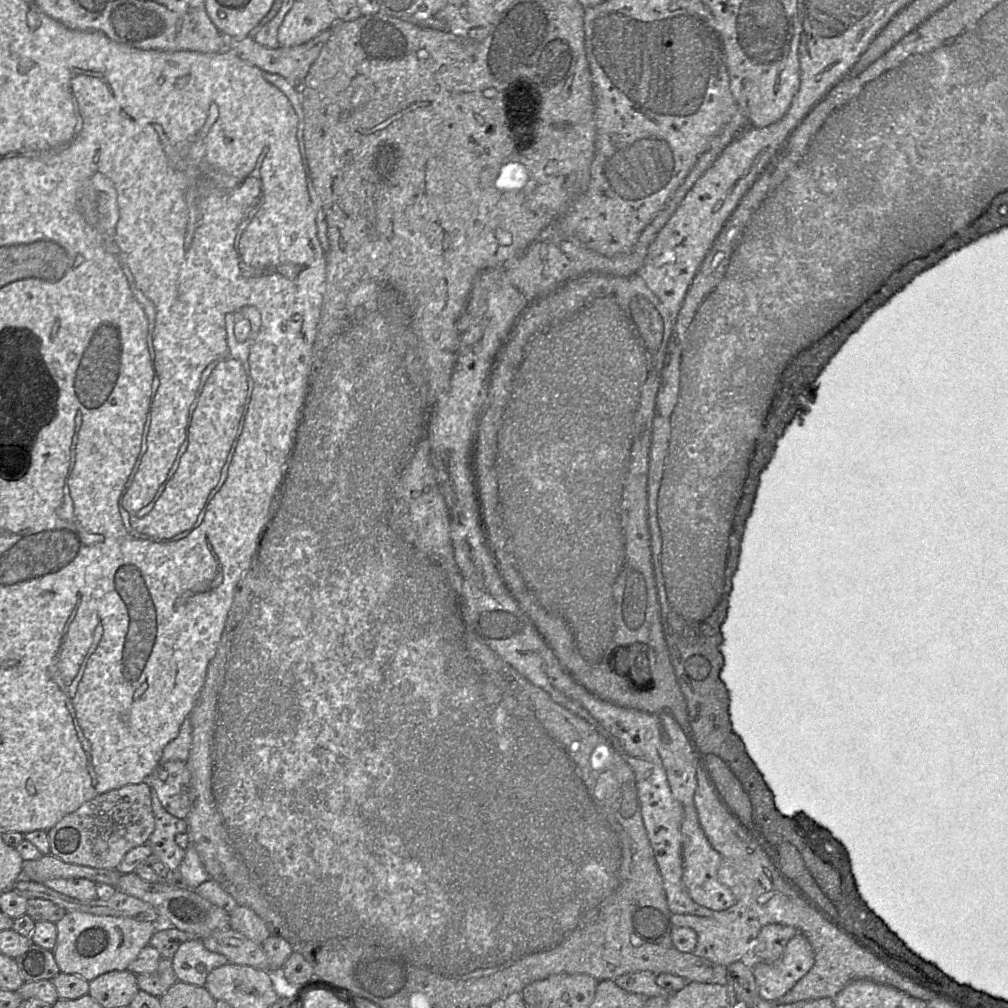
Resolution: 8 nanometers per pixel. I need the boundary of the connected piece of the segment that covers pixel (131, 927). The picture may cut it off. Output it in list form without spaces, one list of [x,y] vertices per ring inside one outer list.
[[[67,912],[55,924],[57,942],[53,954],[60,971],[78,975],[88,982],[111,971],[128,970],[140,951],[150,945],[157,930],[157,924],[152,922],[82,912]]]

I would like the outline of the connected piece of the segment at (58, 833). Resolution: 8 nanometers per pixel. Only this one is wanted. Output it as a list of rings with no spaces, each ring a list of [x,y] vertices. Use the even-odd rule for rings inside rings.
[[[149,783],[128,784],[83,803],[47,831],[50,854],[66,863],[116,869],[127,852],[148,841],[154,828]]]

